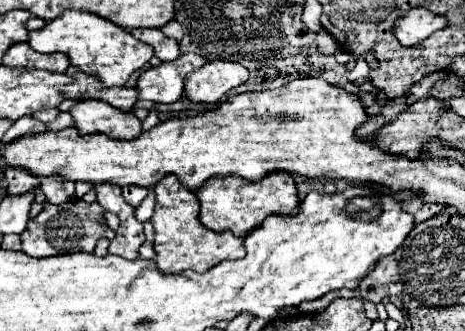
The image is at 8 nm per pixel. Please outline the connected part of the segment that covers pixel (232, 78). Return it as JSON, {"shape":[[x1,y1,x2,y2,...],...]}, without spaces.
{"shape":[[211,61,185,79,185,95,193,103,217,103,227,91,245,83,249,71,231,61]]}

